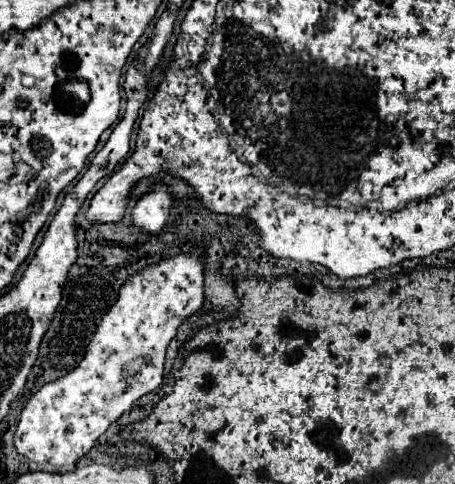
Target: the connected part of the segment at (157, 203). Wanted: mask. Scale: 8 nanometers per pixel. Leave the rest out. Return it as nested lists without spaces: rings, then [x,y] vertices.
[[[157,185],[151,193],[143,195],[135,209],[133,209],[133,219],[135,225],[147,233],[159,233],[163,229],[163,223],[169,219],[171,211],[171,195],[167,193],[165,185]]]

